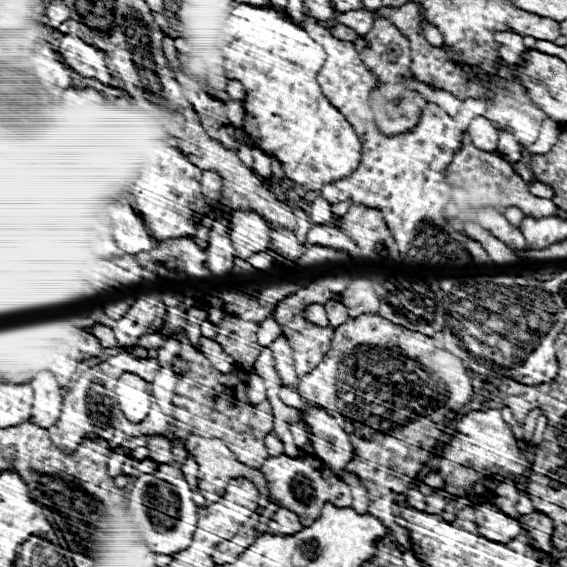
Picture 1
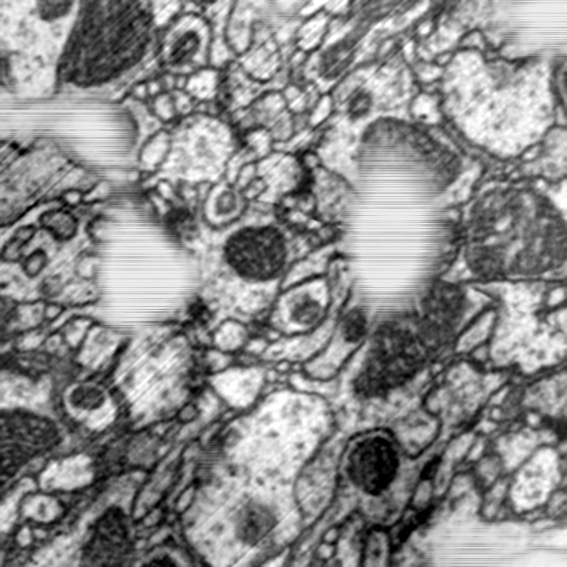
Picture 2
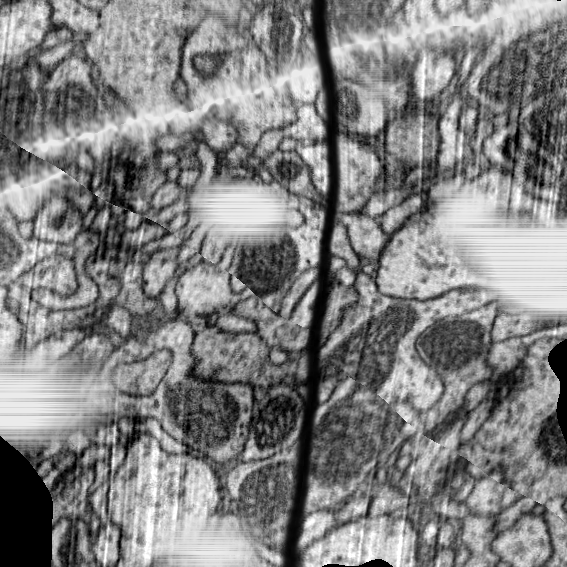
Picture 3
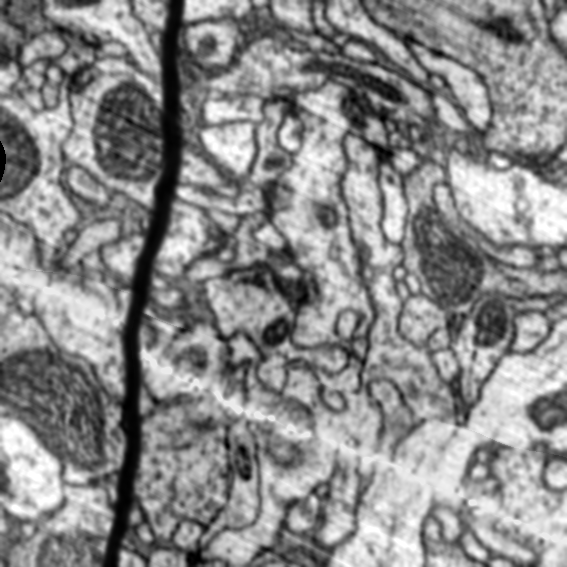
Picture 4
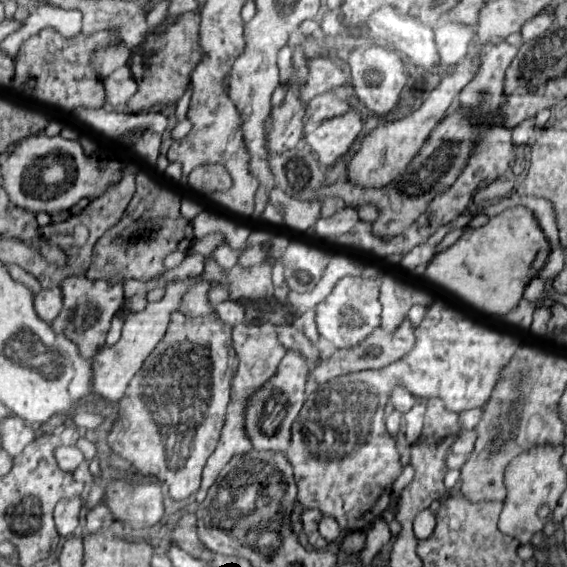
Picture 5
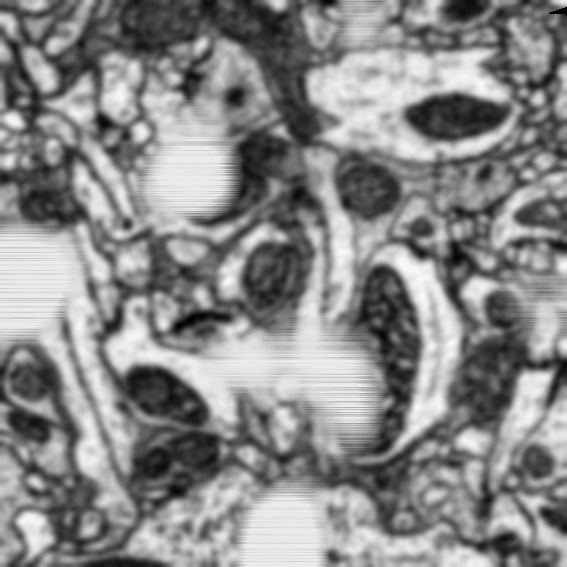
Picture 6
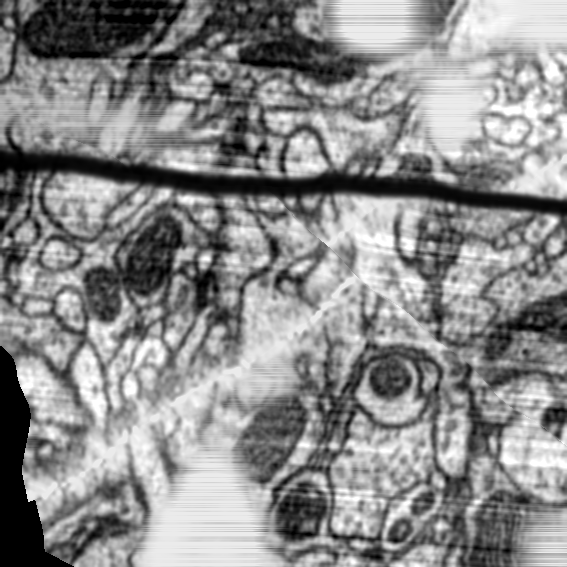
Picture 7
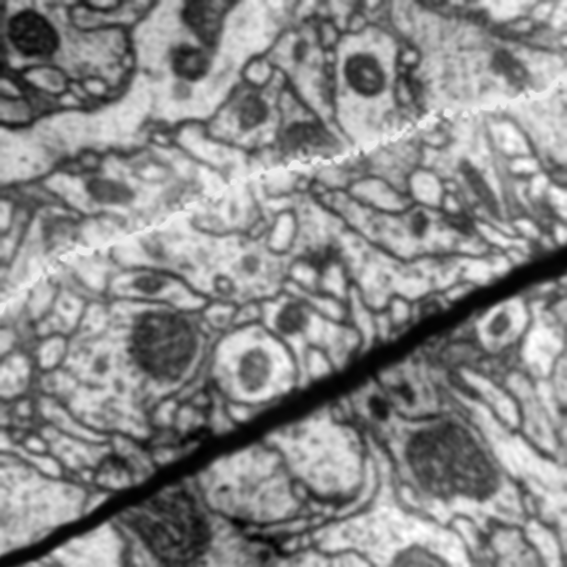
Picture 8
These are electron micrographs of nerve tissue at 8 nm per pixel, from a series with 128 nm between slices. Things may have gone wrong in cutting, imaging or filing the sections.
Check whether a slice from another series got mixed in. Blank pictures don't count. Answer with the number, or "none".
6

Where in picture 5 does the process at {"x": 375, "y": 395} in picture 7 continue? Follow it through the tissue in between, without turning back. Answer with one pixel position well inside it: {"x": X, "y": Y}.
{"x": 348, "y": 316}

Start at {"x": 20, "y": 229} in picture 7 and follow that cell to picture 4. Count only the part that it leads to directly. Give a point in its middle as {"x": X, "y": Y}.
{"x": 516, "y": 207}

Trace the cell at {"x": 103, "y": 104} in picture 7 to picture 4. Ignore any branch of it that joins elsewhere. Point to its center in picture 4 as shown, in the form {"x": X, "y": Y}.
{"x": 468, "y": 91}

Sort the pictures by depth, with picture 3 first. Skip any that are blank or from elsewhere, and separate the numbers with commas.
3, 2, 1, 5, 8, 4, 7

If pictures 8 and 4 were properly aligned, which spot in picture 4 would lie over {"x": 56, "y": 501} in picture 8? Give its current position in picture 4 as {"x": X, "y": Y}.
{"x": 94, "y": 512}

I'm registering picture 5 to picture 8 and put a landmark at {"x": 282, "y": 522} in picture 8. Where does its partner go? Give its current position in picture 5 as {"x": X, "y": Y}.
{"x": 529, "y": 318}

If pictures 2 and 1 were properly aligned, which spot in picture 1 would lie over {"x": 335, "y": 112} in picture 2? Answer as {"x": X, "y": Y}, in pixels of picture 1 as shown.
{"x": 313, "y": 449}

